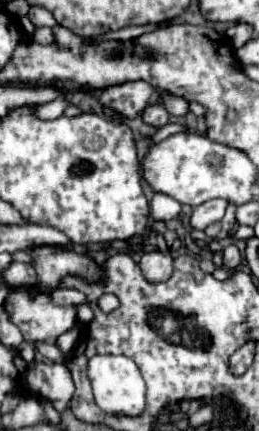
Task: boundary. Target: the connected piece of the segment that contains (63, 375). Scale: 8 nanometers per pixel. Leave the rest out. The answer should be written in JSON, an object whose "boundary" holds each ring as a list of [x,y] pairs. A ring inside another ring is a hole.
{"boundary":[[[41,362],[41,388],[37,394],[41,394],[41,400],[49,400],[53,408],[61,414],[69,408],[69,400],[75,392],[75,384],[69,372],[67,364],[59,364],[59,372],[55,370],[55,364]]]}

